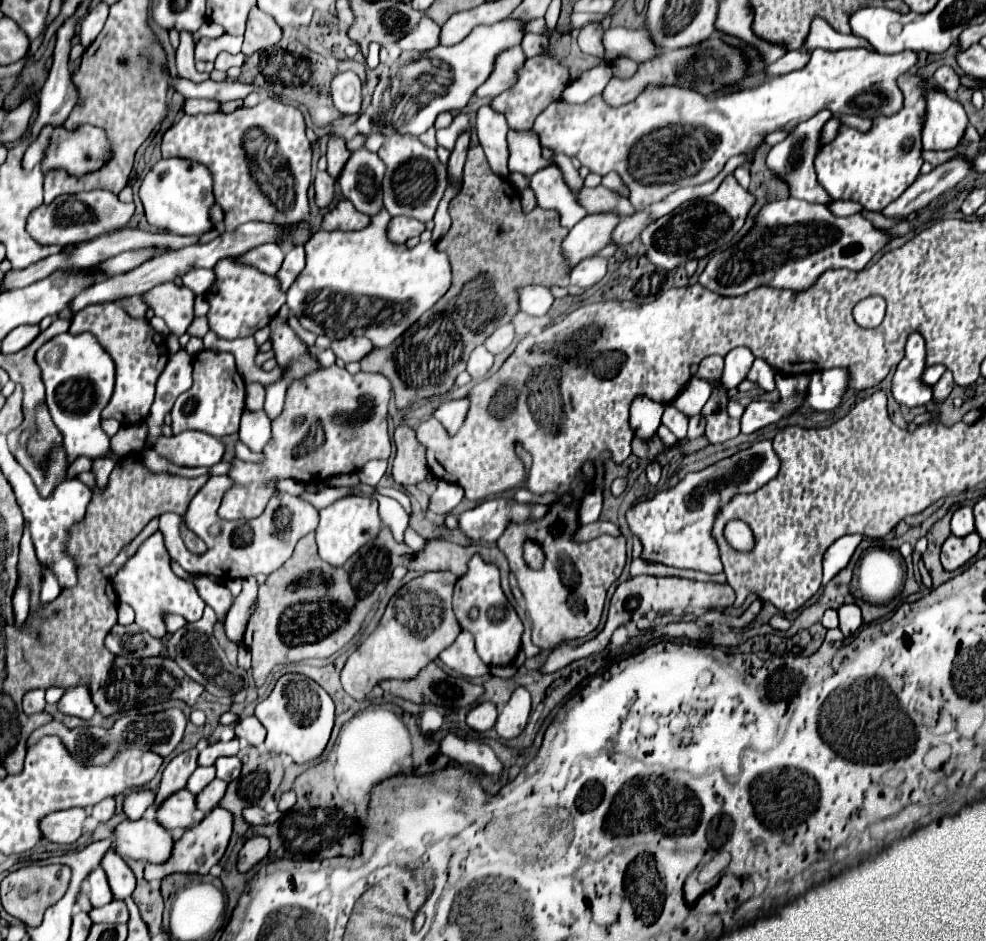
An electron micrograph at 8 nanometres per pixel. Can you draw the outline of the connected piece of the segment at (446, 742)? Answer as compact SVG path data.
M449 732L441 738L439 750L441 750L441 754L449 756L451 760L455 760L459 764L473 764L487 774L499 776L503 770L495 752L487 744L471 740L471 738L459 738L453 732Z

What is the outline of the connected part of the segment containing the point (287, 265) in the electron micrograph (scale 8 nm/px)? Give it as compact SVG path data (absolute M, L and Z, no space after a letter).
M293 246L287 256L285 256L285 262L277 274L281 286L283 286L283 292L293 284L293 280L297 278L297 274L305 268L305 250L303 246Z

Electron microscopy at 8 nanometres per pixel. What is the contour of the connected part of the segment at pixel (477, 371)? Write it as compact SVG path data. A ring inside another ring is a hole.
M477 346L467 360L467 372L471 374L473 380L483 380L489 374L491 364L493 364L493 354L487 352L485 346Z

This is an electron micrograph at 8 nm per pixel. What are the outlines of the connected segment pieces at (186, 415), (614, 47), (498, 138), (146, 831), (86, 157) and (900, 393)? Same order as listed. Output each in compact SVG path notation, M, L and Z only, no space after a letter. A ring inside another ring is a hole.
M203 350L195 356L193 366L193 386L181 394L171 408L171 430L173 434L185 430L201 430L215 438L235 434L239 430L239 418L245 410L243 394L245 384L237 372L235 358L229 352L211 352Z
M609 28L603 34L603 44L607 48L607 62L627 56L635 62L645 62L661 56L663 48L657 46L647 28Z
M481 106L477 110L475 130L479 134L481 148L485 150L487 162L493 172L497 172L501 178L509 174L507 170L507 122L501 112L495 112L491 106Z
M145 818L123 820L115 826L111 840L111 850L121 858L143 862L165 862L169 858L169 846L173 846L173 838L167 830Z
M45 126L45 130L41 132L41 138L37 138L37 142L29 146L29 150L25 152L23 164L27 166L27 170L39 164L43 172L51 168L65 168L69 174L81 176L97 170L97 166L103 166L101 162L105 162L105 158L109 156L111 152L109 152L109 144L105 142L105 132L97 130L95 126L83 126L83 128L77 128L75 132L67 132L61 126L59 128Z
M911 334L905 346L905 355L897 366L893 380L893 396L899 404L909 408L933 400L933 388L921 380L925 370L925 342L919 334Z

